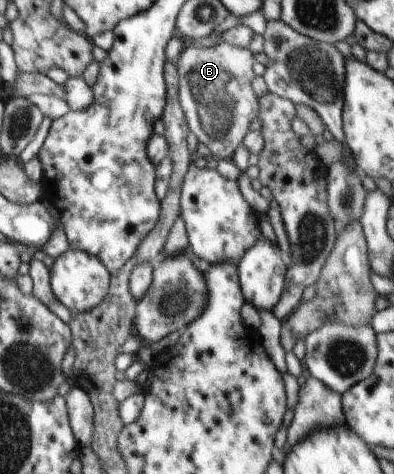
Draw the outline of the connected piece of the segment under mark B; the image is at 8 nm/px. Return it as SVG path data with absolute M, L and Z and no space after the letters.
M222 42L214 47L183 47L181 57L175 61L178 71L178 101L188 129L197 136L199 143L207 146L211 156L218 160L231 159L243 138L250 131L251 122L259 116L258 97L252 89L256 76L265 74L265 66L254 59L250 48Z

